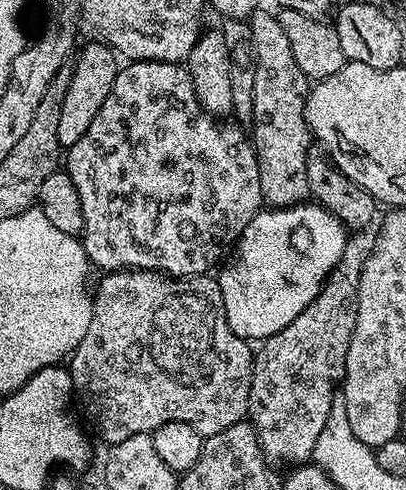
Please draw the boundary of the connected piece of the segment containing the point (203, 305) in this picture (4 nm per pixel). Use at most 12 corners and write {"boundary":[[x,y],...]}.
{"boundary":[[103,273],[70,355],[106,444],[247,417],[217,277]]}

